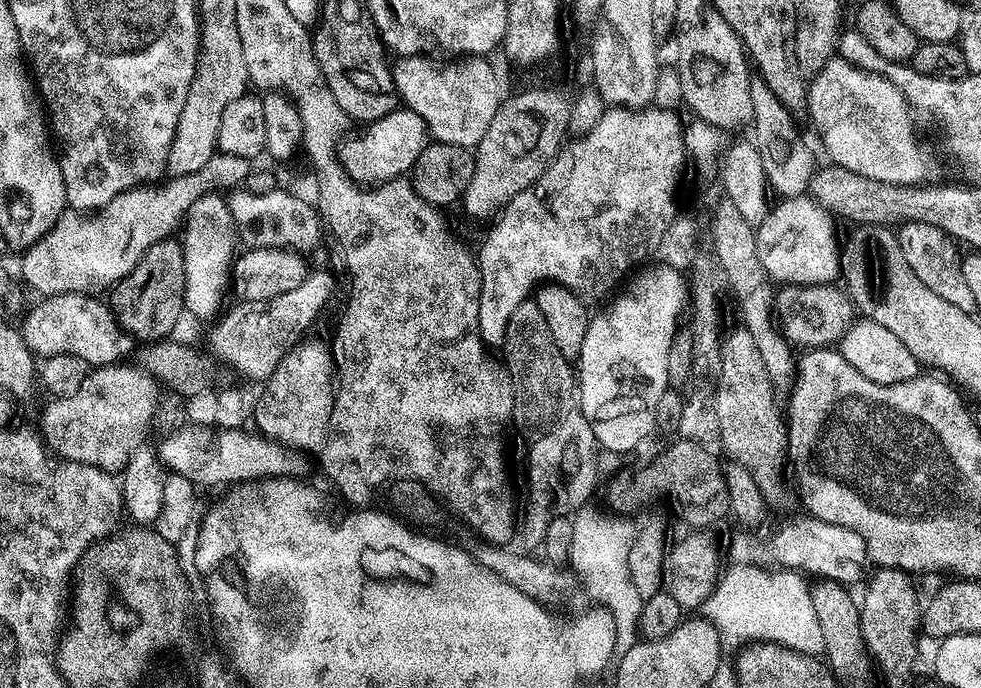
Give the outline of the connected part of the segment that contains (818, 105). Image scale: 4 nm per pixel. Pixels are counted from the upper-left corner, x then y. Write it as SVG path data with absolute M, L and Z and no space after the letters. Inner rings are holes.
M833 58L817 76L813 77L811 84L806 98L808 112L831 163L890 185L917 187L931 181L928 179L936 172L936 158L918 139L912 114L913 107L894 83L889 82L880 73L868 72L850 61Z

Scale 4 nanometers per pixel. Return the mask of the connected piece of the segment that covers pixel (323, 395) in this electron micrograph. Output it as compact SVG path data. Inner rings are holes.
M324 343L295 345L263 383L262 392L251 405L253 427L268 439L289 449L315 451L328 433L330 410L333 409L334 365L331 349Z

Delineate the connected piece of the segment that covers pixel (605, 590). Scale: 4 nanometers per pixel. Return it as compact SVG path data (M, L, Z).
M577 515L572 520L572 545L568 551L568 560L571 567L578 575L579 581L584 586L585 590L593 596L597 605L603 606L615 617L617 625L624 626L624 624L633 625L636 617L640 614L640 606L642 599L637 590L634 588L634 582L631 581L630 569L627 566L627 554L631 548L634 539L634 531L627 524L627 519L612 518L610 520L606 516L580 516Z

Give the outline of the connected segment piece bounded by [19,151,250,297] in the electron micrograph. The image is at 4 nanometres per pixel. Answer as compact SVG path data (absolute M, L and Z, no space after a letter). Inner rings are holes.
M217 151L202 170L169 179L161 192L156 186L141 186L123 192L105 208L91 214L65 210L48 233L23 249L19 257L20 272L41 297L63 292L88 294L96 290L92 288L107 289L134 270L151 244L171 237L175 233L172 231L181 227L193 202L207 192L232 190L243 185L249 171L250 161L246 158Z

